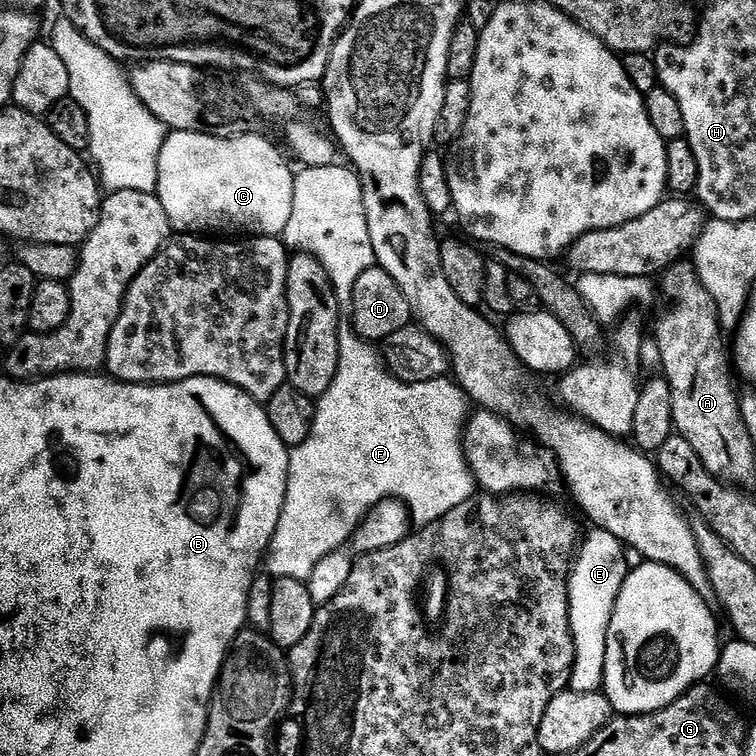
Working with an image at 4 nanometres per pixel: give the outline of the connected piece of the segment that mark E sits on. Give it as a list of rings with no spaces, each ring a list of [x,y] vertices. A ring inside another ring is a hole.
[[[592,530],[583,537],[578,551],[570,564],[568,573],[568,609],[570,610],[570,626],[574,638],[574,666],[572,667],[571,691],[598,692],[604,687],[604,663],[606,662],[606,638],[610,630],[610,618],[614,614],[614,606],[618,594],[622,590],[625,578],[628,577],[630,565],[625,544],[614,534],[606,530]]]

